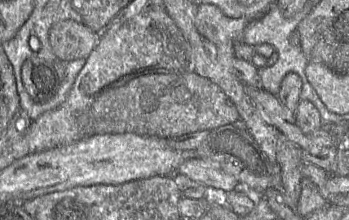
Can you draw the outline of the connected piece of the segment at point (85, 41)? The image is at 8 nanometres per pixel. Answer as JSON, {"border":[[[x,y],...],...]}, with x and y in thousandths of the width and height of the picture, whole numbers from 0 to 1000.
{"border":[[[212,91],[169,95],[140,136],[146,223],[178,282],[246,268],[281,200],[284,173],[287,150]]]}

